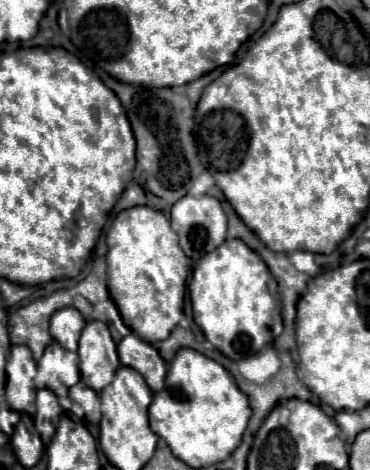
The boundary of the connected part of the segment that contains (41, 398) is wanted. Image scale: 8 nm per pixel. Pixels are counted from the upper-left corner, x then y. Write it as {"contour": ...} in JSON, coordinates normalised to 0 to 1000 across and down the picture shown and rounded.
{"contour":[[[103,830],[97,843],[97,911],[103,923],[114,928],[114,940],[130,945],[141,936],[141,923],[151,915],[151,898],[168,885],[168,864],[157,860],[157,847],[135,830]]]}

